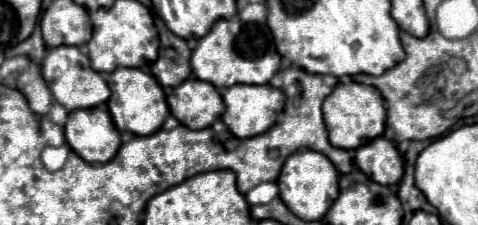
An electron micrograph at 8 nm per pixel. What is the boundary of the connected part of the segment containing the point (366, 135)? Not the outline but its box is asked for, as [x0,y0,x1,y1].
[323,82,385,150]

